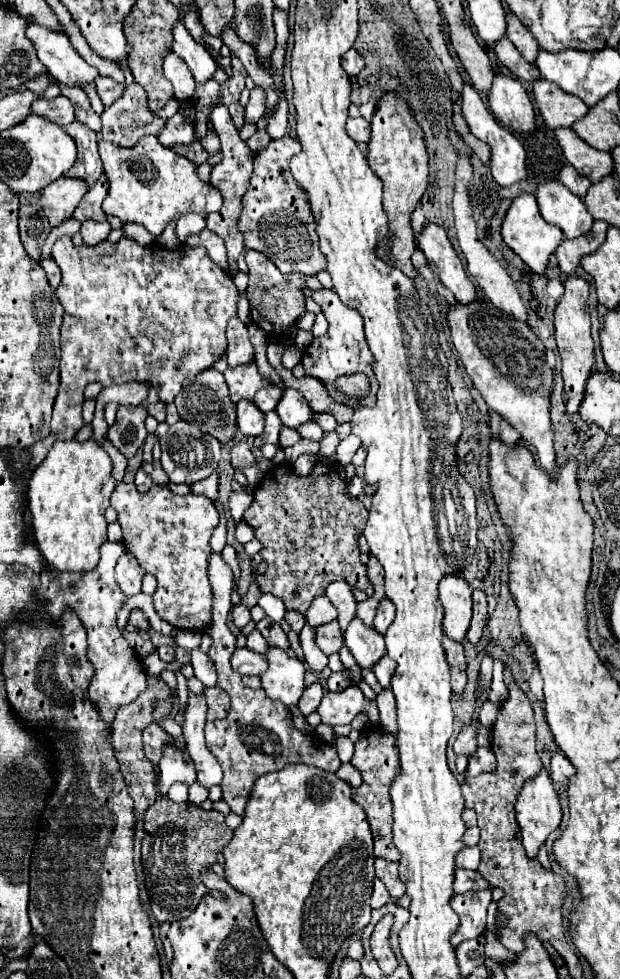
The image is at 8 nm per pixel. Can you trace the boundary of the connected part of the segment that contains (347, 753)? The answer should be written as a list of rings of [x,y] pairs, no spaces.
[[[336,736],[336,750],[342,762],[350,762],[354,752],[354,742],[348,736]]]

